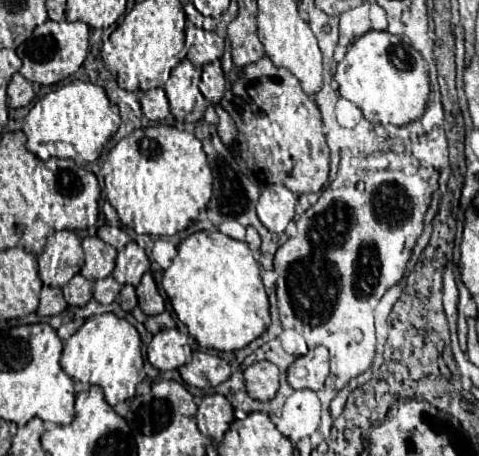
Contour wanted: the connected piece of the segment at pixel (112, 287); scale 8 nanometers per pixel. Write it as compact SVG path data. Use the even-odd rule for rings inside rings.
M113 276L93 282L93 296L99 304L111 304L119 296L119 290L121 290L121 284L115 282Z

